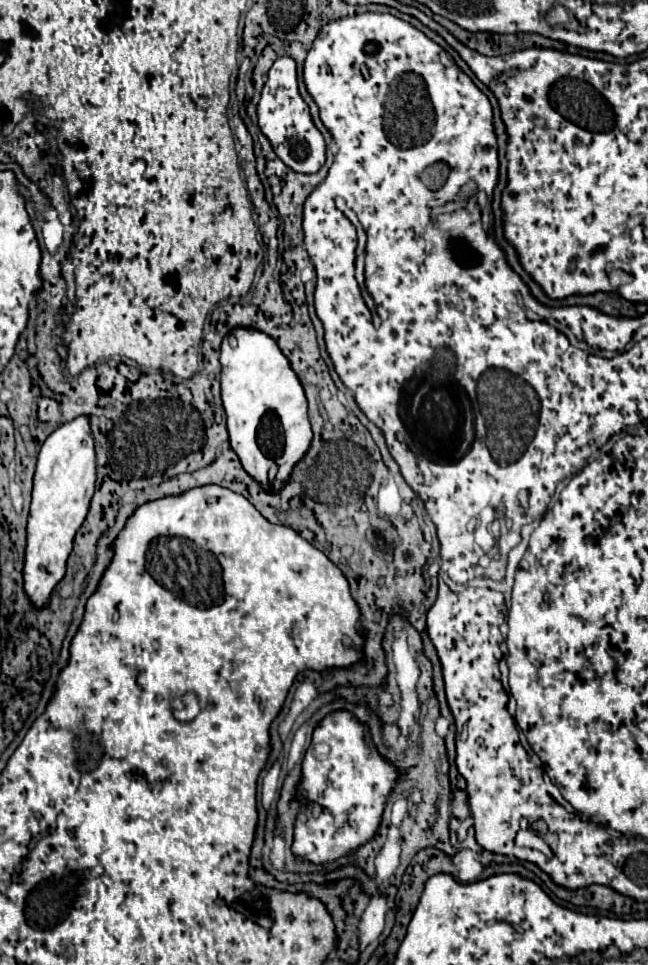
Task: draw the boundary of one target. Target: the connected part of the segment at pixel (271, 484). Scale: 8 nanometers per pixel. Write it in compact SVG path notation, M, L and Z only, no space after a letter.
M236 326L232 328L220 348L220 364L222 364L222 402L228 416L228 432L230 444L238 454L244 470L262 484L264 490L280 490L292 468L302 460L306 450L310 448L312 430L308 422L308 404L304 396L304 388L296 378L288 358L278 348L276 340L256 328Z

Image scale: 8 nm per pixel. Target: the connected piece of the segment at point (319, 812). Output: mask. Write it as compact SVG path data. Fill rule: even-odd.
M348 710L330 712L314 728L312 742L330 744L330 756L324 762L320 762L310 752L304 754L300 790L304 794L306 802L310 804L310 808L308 808L310 812L308 812L306 822L296 818L294 842L292 842L290 850L298 860L306 860L312 864L326 864L326 862L334 862L336 858L342 858L342 856L356 852L362 844L366 844L374 838L374 834L378 832L380 822L382 822L382 812L384 812L386 800L390 798L394 786L398 784L400 774L398 774L398 768L390 760L380 756L380 752L372 744L372 738L366 738L366 724L358 722Z

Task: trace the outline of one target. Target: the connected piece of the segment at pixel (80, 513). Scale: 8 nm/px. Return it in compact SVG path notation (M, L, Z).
M78 416L58 426L38 452L24 564L24 590L36 608L46 606L50 592L66 572L66 560L72 552L74 536L86 520L86 512L94 494L94 482L96 456L90 434L90 418Z

